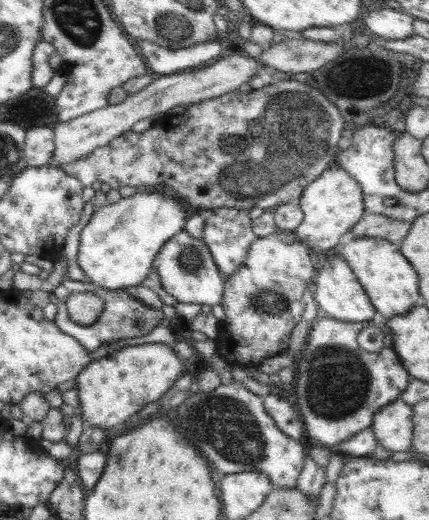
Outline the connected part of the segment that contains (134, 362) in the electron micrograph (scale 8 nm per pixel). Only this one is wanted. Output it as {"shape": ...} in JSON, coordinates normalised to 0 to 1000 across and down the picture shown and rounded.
{"shape":[[[336,660],[298,663],[261,675],[252,685],[212,696],[175,731],[182,756],[179,787],[193,812],[252,827],[261,819],[284,817],[303,800],[324,792],[345,777],[375,767],[378,760],[431,717],[424,692],[413,677],[382,660]]]}

